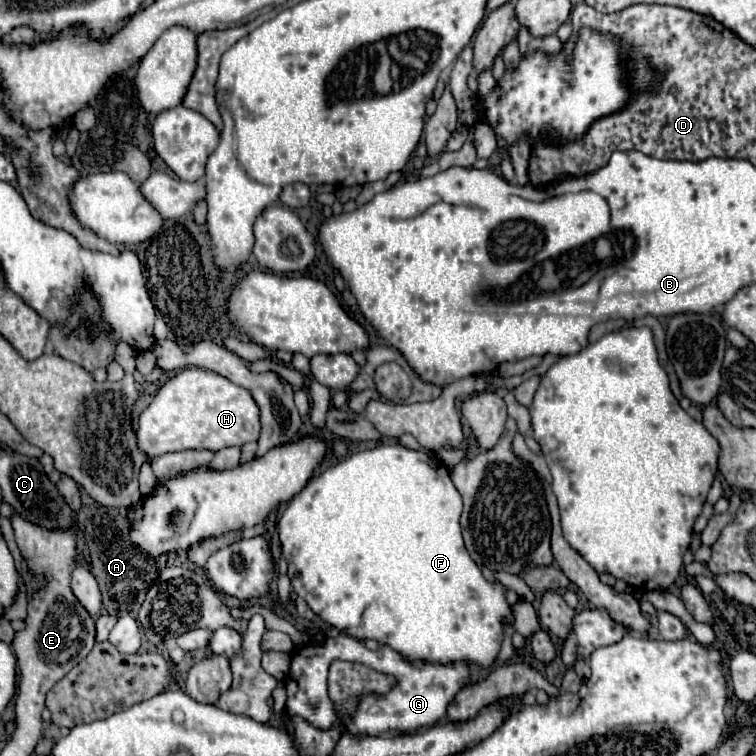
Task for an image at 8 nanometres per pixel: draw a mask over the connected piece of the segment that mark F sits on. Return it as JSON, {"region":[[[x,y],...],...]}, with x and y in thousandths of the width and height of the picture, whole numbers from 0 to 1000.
{"region":[[[505,585],[495,593],[468,598],[463,603],[458,603],[450,614],[431,619],[426,627],[415,630],[405,640],[405,646],[381,664],[373,685],[368,688],[368,709],[370,709],[370,720],[373,720],[373,735],[381,743],[381,762],[384,762],[386,778],[394,783],[394,788],[399,788],[407,796],[407,802],[415,807],[415,812],[421,817],[426,817],[431,825],[450,831],[452,839],[463,839],[474,847],[495,844],[503,852],[519,854],[529,865],[540,868],[542,873],[569,873],[569,876],[619,873],[622,878],[646,881],[646,878],[651,878],[651,873],[656,870],[656,865],[661,860],[664,823],[677,820],[677,807],[667,791],[669,780],[661,772],[651,775],[638,762],[638,757],[627,746],[627,741],[619,735],[614,717],[611,717],[608,693],[606,693],[606,685],[611,677],[608,653],[593,630],[593,616],[587,616],[585,611],[582,611],[582,616],[574,616],[571,608],[574,608],[574,603],[563,601],[561,595],[542,595],[542,593],[529,590],[529,587]]]}

